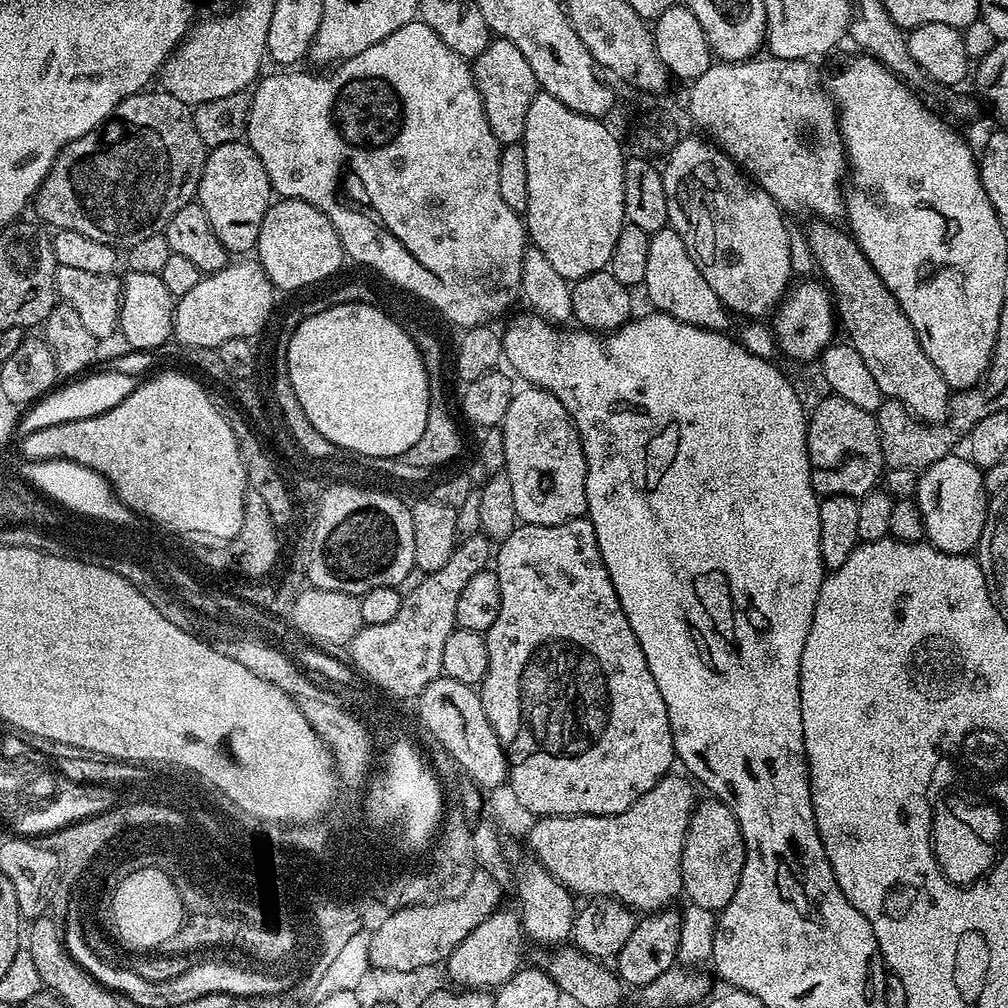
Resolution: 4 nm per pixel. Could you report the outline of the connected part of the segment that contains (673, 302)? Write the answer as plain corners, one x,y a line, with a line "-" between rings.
671,226
650,235
650,255
646,261
642,291
648,295
655,311
664,312
670,318
678,318
678,322
708,328
712,332
724,332
727,329
729,310
720,303
718,294
710,290
706,278
702,278
702,270
698,270
690,250
686,250
686,242
682,242
680,235

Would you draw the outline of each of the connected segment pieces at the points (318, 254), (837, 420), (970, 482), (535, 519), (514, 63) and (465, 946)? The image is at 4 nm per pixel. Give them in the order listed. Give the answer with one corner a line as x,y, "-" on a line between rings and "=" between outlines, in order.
283,198
269,203
266,214
262,218
262,226
258,230
258,242
254,249
254,256
264,267
264,272
270,278
273,289
285,288
288,292
294,291
295,288
308,288
311,284
316,284
319,280
334,275
343,264
346,264
344,248
340,245
340,239
330,218
326,218
326,214
322,214
322,210
318,210
306,202
=
828,394
825,397
825,400
817,402
816,409
813,412
811,409
808,416
808,457
812,467
812,488
821,497
865,496
881,483
886,468
876,417
873,413
862,410
862,406
846,402
846,398
841,396
=
949,454
919,473
914,499
922,514
927,543
951,556
967,556
980,543
988,517
990,493
984,485
982,469
967,455
956,455
=
520,387
513,391
510,406
506,406
506,418
499,427
505,446
502,472
510,480
516,519
542,526
581,519
588,507
586,458
578,430
554,394
545,388
=
496,38
471,61
470,67
484,103
486,122
490,122
490,130
494,130
494,138
501,145
521,143
526,130
526,114
538,91
534,70
530,70
530,62
526,62
522,50
518,50
514,42
=
497,910
487,916
462,943
452,951
446,961
448,976
460,990
495,990
519,972
522,921
515,911

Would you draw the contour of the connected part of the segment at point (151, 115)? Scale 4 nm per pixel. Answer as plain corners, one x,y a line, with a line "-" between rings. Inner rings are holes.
152,91
135,92
118,102
103,124
90,130
90,134
82,134
82,138
70,142
56,155
54,166
50,166
34,197
34,208
36,204
36,212
45,225
53,224
56,230
74,230
86,234
86,238
94,238
94,242
127,250
145,238
161,235
170,218
174,218
182,206
197,199
209,149
205,148
202,138
198,138
192,108
168,92

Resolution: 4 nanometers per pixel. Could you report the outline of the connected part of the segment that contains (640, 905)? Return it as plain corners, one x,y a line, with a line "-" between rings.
669,774
664,776
656,783
646,794
642,794
642,798
638,798
638,802
634,802
634,806
630,806
626,810
622,810
622,814
614,814
613,816
546,816
535,821
536,825
528,832
528,844
532,847
531,855
539,860
544,869
549,872
560,883
568,887
568,891
577,897
595,898
598,896
610,896
614,900
628,908
635,910
640,914
651,914
659,912
661,909
667,909
672,899
682,892
682,846
686,842
686,834
688,833
688,823
692,817
692,810
698,803
698,795
692,787
693,781
687,775

